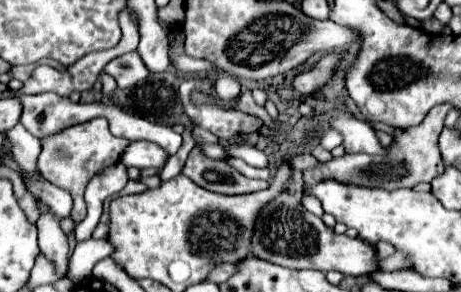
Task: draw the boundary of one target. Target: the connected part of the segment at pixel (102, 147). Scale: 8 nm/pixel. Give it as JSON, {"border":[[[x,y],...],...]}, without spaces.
{"border":[[[91,119],[87,123],[73,125],[65,131],[61,131],[59,135],[51,135],[51,137],[43,139],[43,151],[39,155],[37,167],[49,183],[53,183],[55,187],[61,187],[73,195],[73,203],[75,203],[73,221],[75,223],[81,223],[87,213],[83,193],[85,193],[89,179],[95,175],[95,171],[101,171],[105,165],[119,161],[119,157],[127,145],[129,145],[127,139],[111,135],[107,119]]]}

